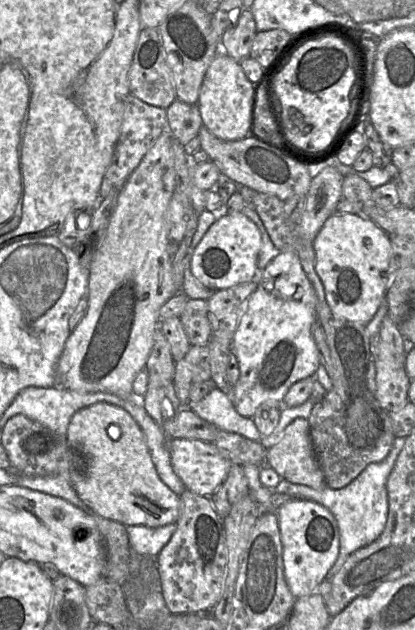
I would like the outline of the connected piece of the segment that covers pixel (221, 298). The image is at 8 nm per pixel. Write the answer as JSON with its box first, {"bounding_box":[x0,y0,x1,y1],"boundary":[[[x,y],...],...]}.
{"bounding_box":[207,274,259,339],"boundary":[[[259,274],[257,278],[253,278],[250,281],[240,283],[227,289],[214,291],[213,295],[207,300],[207,315],[212,328],[211,337],[220,337],[225,339],[233,338],[240,319],[246,310],[249,298],[256,290],[258,282]]]}

